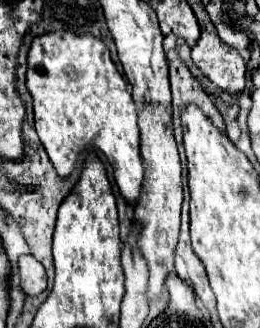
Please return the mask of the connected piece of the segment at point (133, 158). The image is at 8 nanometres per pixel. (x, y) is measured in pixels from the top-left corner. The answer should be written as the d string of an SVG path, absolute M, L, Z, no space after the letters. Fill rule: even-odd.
M48 31L38 35L28 51L28 71L26 71L26 87L32 95L34 103L34 119L36 133L60 177L68 177L74 169L74 163L80 151L86 145L94 145L112 161L114 179L120 187L122 197L128 203L134 203L140 195L142 185L142 159L140 159L140 129L136 123L136 107L124 77L118 73L116 65L110 59L108 47L102 39L94 35L74 35L72 31Z

